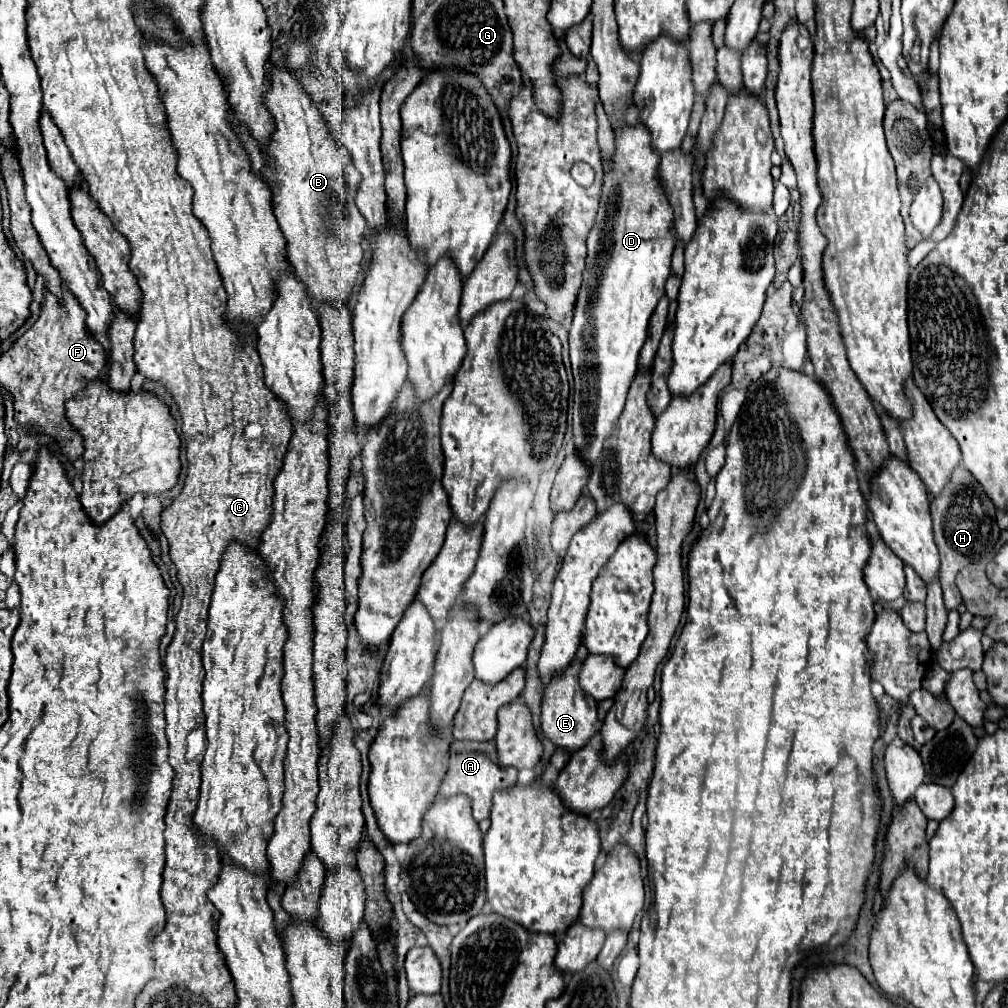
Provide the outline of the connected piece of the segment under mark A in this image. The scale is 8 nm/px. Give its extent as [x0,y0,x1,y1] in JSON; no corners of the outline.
[439,740,517,822]

